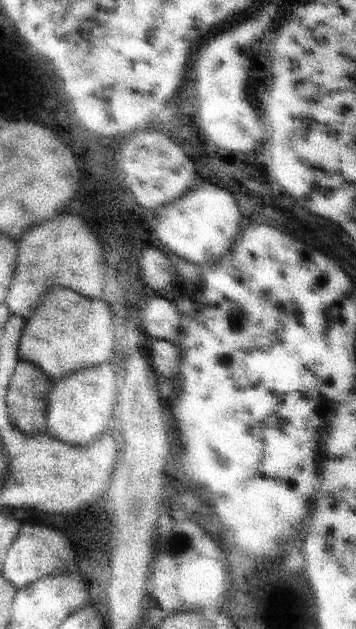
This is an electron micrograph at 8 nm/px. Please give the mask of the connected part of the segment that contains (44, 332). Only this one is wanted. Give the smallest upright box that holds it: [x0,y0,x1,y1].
[19,288,113,382]

